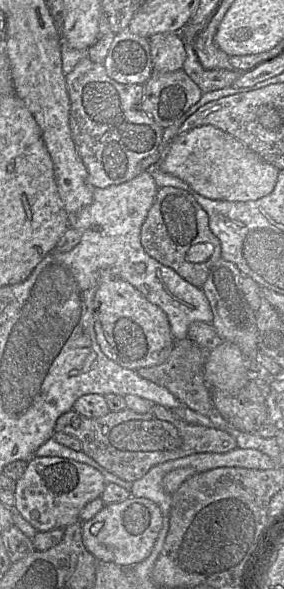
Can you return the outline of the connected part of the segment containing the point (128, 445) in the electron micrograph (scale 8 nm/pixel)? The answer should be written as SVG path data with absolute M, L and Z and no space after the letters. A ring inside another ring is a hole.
M154 404L144 414L125 408L97 418L87 418L70 410L57 419L55 431L77 438L81 442L82 452L110 473L128 482L142 478L153 466L169 460L197 453L227 453L237 448L236 439L229 433L189 424L159 404ZM74 418L81 420L78 428L71 424Z

